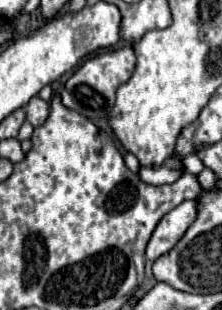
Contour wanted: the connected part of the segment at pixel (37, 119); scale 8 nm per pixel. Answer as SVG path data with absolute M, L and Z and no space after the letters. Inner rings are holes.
M33 96L25 110L27 110L27 120L33 124L33 128L39 128L41 124L45 124L45 120L49 116L49 104L45 100L41 100L39 96Z

